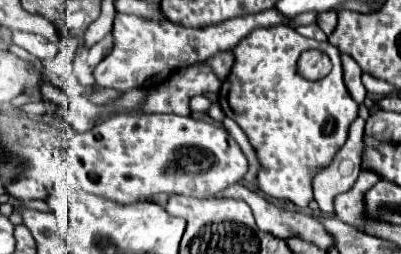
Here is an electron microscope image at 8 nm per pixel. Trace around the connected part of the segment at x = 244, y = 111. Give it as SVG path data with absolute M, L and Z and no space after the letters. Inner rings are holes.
M287 25L259 27L231 51L235 61L221 85L219 105L245 131L257 153L257 187L269 197L291 201L305 209L313 201L311 183L315 173L331 165L359 109L345 89L339 51L331 43L299 35ZM307 49L319 49L329 55L333 69L325 79L309 81L297 75L297 59Z

